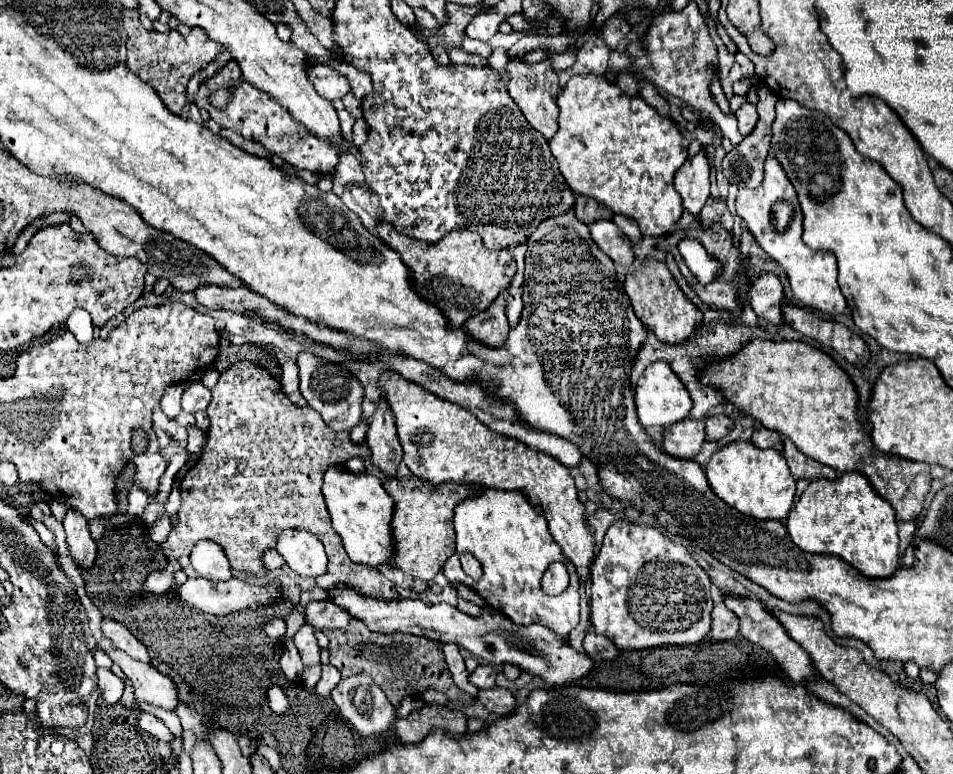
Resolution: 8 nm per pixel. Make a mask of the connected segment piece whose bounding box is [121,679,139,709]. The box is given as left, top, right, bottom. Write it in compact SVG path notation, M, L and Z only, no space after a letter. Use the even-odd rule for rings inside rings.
M125 679L125 693L123 693L121 703L123 703L125 707L133 707L133 709L137 709L137 707L139 707L137 697L135 697L135 693L133 693L133 685L131 685L131 681L129 681L129 679Z

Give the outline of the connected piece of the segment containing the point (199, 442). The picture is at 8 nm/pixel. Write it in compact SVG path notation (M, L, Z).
M187 427L187 433L189 433L189 445L187 445L187 449L195 457L195 455L201 453L201 449L205 445L205 433L201 429L197 429L197 427Z

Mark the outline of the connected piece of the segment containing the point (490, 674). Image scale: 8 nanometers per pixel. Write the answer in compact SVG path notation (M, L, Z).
M479 665L469 675L469 681L479 689L491 689L495 685L495 677L497 677L497 671L491 665Z

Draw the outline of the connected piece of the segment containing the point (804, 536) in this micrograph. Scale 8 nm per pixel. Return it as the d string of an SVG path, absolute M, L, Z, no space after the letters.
M849 471L833 481L811 481L799 501L795 501L785 527L793 543L803 551L837 555L865 577L889 577L899 565L899 535L893 507L865 481L863 473Z

